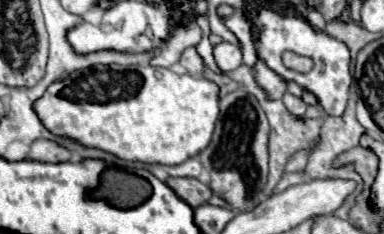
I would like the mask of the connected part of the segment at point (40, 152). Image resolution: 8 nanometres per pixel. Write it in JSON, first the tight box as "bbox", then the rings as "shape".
{"bbox":[28,140,72,162],"shape":[[[36,140],[30,146],[30,154],[28,154],[30,160],[38,160],[38,162],[68,162],[70,156],[72,152],[54,140]]]}

